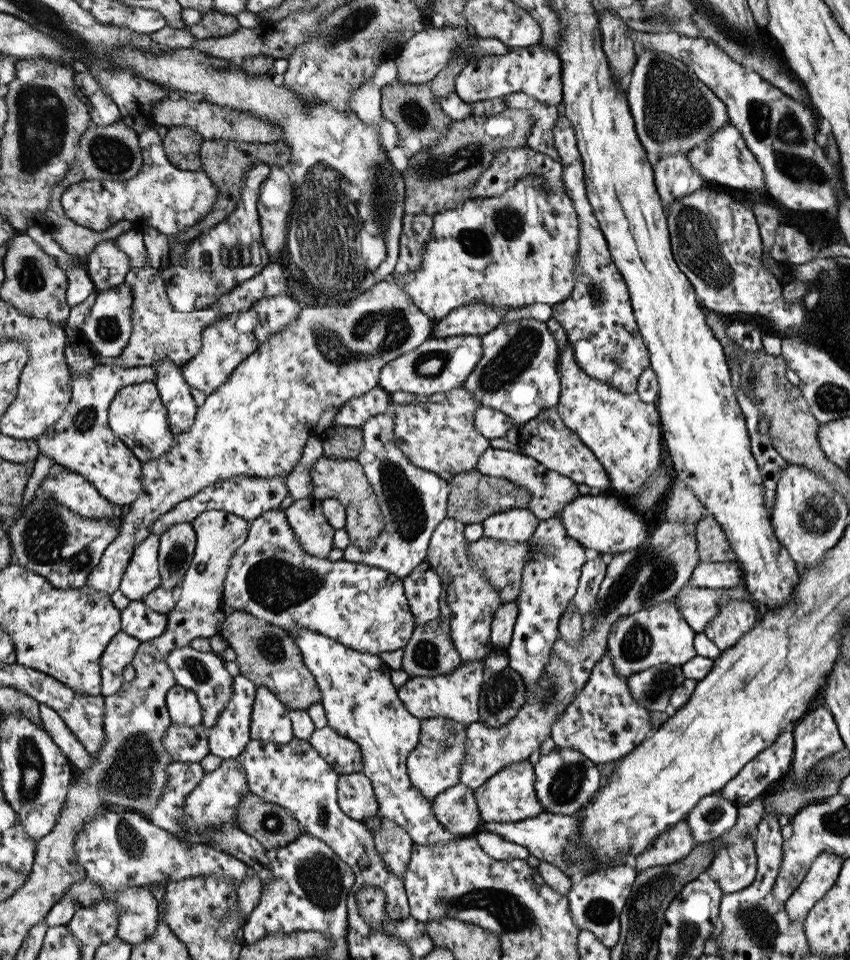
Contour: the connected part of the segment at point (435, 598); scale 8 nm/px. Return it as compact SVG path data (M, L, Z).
M427 560L417 566L409 574L409 578L403 580L403 584L417 626L423 626L425 622L441 614L441 580L437 578L437 572L433 570L433 566L429 566Z

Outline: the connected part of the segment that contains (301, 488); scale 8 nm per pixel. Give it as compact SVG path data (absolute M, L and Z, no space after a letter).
M311 434L311 438L307 440L303 458L299 460L299 464L295 466L295 470L285 478L285 486L287 492L293 500L301 500L301 498L309 498L311 496L311 482L309 482L309 468L311 464L323 454L323 446L321 446L321 436Z

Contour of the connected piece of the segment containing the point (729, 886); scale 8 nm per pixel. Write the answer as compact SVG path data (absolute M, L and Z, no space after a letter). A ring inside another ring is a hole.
M755 798L751 804L737 808L737 824L725 832L719 842L725 846L723 850L717 850L711 866L707 872L703 872L703 878L715 878L721 884L721 890L725 894L747 890L757 880L757 868L759 868L759 856L757 856L757 842L755 842L755 828L765 818L763 810L763 798Z

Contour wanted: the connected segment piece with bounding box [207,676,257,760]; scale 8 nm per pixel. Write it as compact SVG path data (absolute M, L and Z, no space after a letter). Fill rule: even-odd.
M245 676L233 678L233 692L229 698L229 706L217 718L217 724L207 730L209 752L229 760L237 758L251 738L251 712L255 702L257 686Z

